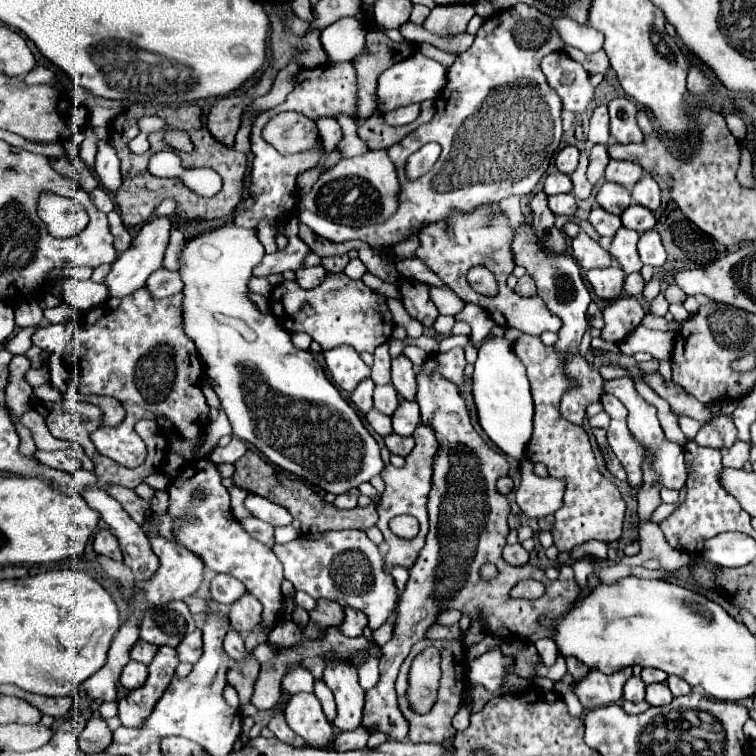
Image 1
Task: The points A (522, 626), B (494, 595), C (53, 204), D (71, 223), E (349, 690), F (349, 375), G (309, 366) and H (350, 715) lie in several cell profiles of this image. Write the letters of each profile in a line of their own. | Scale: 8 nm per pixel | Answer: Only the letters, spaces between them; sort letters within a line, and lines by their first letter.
A B
C D
E H
F
G

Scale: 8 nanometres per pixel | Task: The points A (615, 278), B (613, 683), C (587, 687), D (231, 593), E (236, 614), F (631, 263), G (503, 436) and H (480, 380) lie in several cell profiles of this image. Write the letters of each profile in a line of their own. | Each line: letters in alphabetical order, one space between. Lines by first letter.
A
B C
D
E
F
G H

